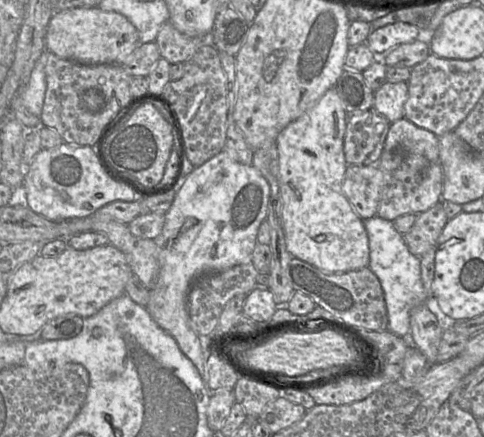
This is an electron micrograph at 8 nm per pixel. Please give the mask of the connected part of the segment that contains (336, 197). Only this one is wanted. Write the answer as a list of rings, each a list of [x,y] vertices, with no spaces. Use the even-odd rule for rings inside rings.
[[[330,88],[276,139],[282,218],[289,253],[329,274],[357,271],[369,265],[369,241],[362,220],[342,190],[347,169],[343,143],[348,119],[336,89]]]

